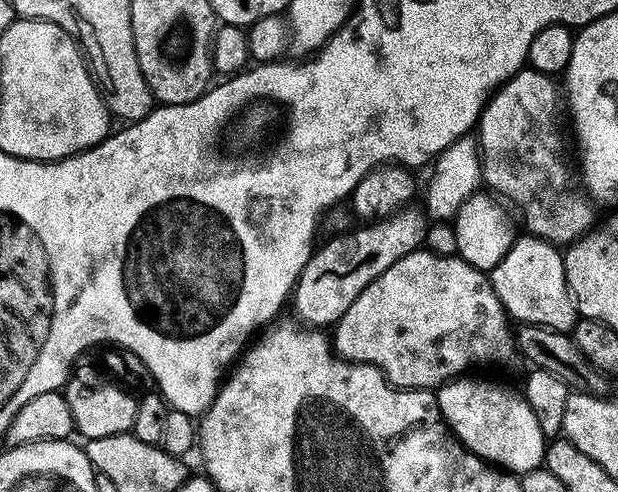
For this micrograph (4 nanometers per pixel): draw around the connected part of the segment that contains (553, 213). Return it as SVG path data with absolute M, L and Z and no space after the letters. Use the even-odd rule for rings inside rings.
M530 68L518 70L492 93L484 106L477 123L477 141L483 159L482 185L492 195L519 209L528 235L556 244L570 244L592 229L597 219L596 207L577 185L576 175L575 178L571 175L563 151L559 102L561 106L561 90L552 75Z

